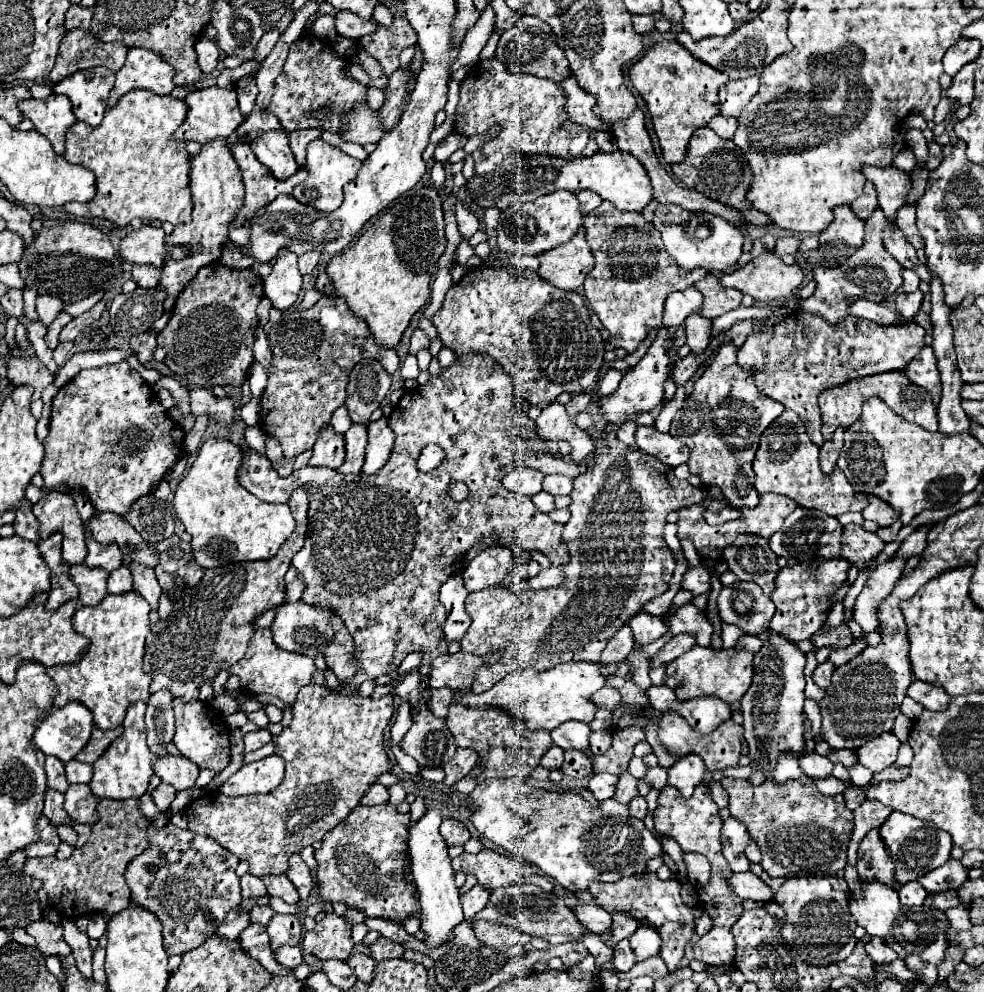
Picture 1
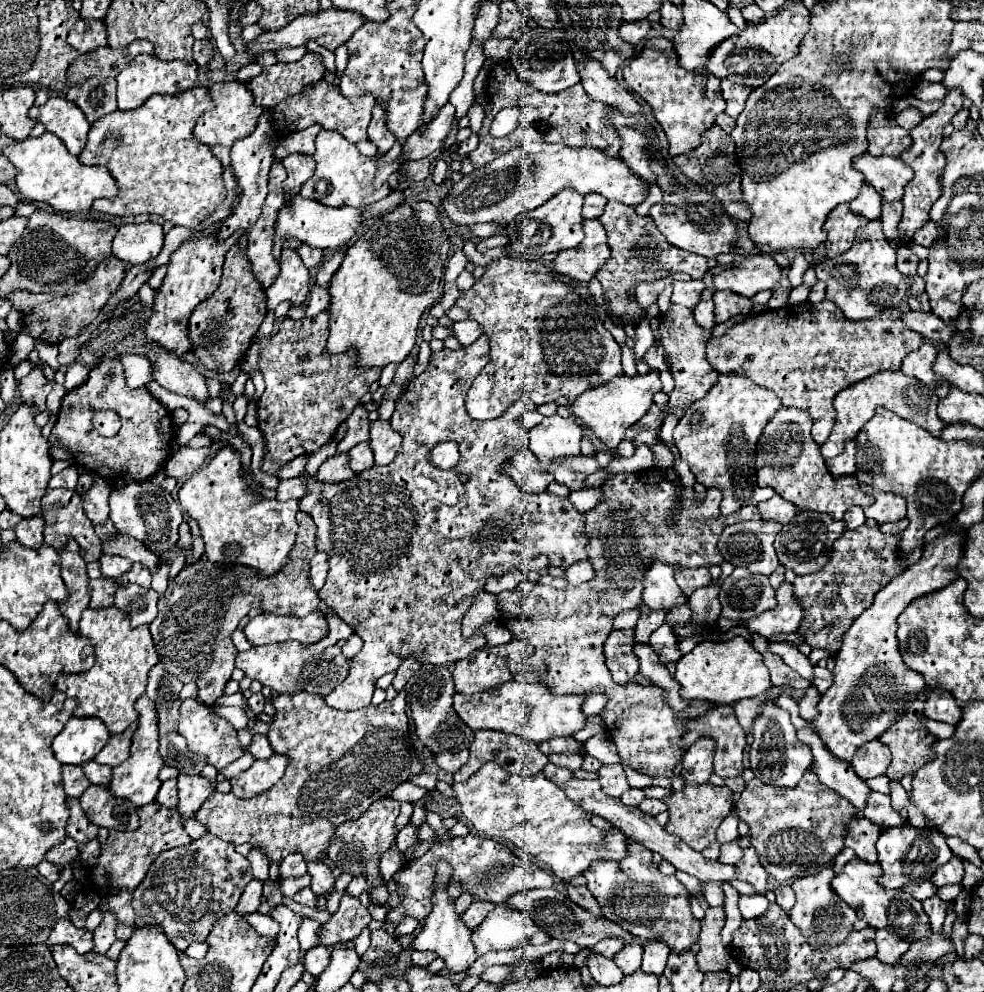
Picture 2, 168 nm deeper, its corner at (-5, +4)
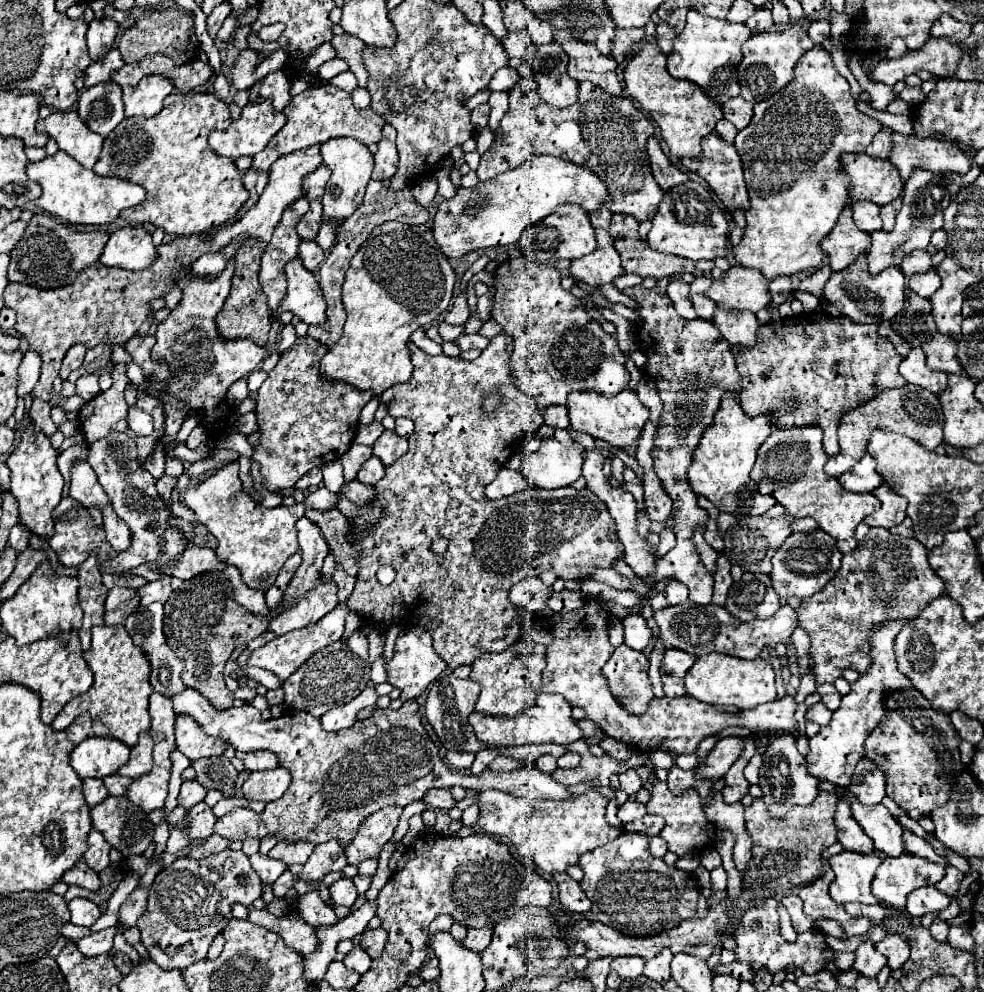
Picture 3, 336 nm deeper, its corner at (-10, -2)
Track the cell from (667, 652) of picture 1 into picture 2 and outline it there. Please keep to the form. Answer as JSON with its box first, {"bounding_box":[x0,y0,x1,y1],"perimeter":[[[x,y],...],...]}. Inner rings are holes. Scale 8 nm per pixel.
{"bounding_box":[689,581,721,623],"perimeter":[[[713,581],[711,585],[701,587],[691,595],[689,605],[691,605],[693,617],[697,621],[707,621],[707,623],[717,621],[719,611],[721,611],[721,605],[719,605],[719,599],[717,599],[719,591],[721,591],[721,583]]]}

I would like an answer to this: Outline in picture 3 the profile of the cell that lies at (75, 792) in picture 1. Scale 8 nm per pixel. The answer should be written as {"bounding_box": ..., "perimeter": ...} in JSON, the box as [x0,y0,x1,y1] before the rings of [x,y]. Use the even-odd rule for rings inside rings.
{"bounding_box":[90,795,154,857],"perimeter":[[[108,795],[90,809],[90,817],[92,825],[124,857],[142,855],[154,837],[154,825],[148,821],[148,815],[124,795]]]}

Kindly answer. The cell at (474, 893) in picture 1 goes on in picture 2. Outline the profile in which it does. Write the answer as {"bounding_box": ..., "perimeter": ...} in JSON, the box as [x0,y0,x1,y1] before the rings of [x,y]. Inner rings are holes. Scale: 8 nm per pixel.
{"bounding_box":[463,901,495,931],"perimeter":[[[473,901],[471,903],[471,907],[463,913],[463,923],[471,929],[471,931],[475,931],[477,929],[477,925],[481,925],[481,921],[487,917],[487,913],[489,911],[493,911],[495,909],[495,905],[493,903],[485,903],[485,901]]]}

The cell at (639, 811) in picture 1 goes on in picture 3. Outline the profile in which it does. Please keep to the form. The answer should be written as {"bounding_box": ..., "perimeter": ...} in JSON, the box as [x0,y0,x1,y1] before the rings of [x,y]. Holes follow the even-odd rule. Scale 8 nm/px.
{"bounding_box":[626,815,662,835],"perimeter":[[[644,815],[642,819],[636,819],[632,823],[626,825],[626,831],[638,831],[638,833],[646,833],[646,835],[658,835],[662,831],[662,817],[658,815]]]}

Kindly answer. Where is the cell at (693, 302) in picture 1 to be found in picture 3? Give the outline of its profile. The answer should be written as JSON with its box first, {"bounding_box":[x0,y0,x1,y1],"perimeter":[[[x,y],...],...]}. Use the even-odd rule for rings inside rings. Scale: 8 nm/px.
{"bounding_box":[666,281,698,319],"perimeter":[[[672,281],[668,285],[668,293],[666,295],[672,299],[678,315],[682,315],[686,319],[698,317],[696,311],[694,311],[694,303],[690,301],[690,285],[688,283],[684,283],[684,281]]]}

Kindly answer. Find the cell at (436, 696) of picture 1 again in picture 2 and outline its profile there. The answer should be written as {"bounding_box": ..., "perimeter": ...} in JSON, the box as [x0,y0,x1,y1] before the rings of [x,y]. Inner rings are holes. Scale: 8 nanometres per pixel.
{"bounding_box":[453,681,585,743],"perimeter":[[[509,681],[493,691],[483,691],[481,695],[467,697],[457,693],[453,707],[473,731],[503,731],[533,743],[543,743],[553,737],[569,737],[585,727],[585,715],[581,713],[583,699],[585,695],[553,695],[543,683]]]}

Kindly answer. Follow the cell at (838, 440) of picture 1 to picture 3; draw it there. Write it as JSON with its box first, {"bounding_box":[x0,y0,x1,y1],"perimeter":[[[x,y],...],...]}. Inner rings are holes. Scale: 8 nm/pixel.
{"bounding_box":[838,455,882,493],"perimeter":[[[864,455],[852,471],[848,473],[842,473],[838,477],[838,483],[848,489],[848,491],[854,491],[854,493],[864,493],[864,491],[872,491],[876,489],[878,485],[882,485],[882,477],[876,473],[876,463],[874,463],[874,457],[872,455]]]}

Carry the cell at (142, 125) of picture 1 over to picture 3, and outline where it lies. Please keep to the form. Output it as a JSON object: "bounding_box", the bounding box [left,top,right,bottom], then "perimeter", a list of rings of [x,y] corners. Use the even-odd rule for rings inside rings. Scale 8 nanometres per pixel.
{"bounding_box":[94,93,248,235],"perimeter":[[[172,93],[164,107],[150,119],[124,119],[114,133],[104,139],[94,173],[138,183],[146,189],[144,203],[120,213],[128,223],[152,223],[174,235],[208,233],[232,219],[248,199],[242,175],[234,161],[216,155],[208,147],[212,129],[230,125],[228,105],[212,93]]]}

